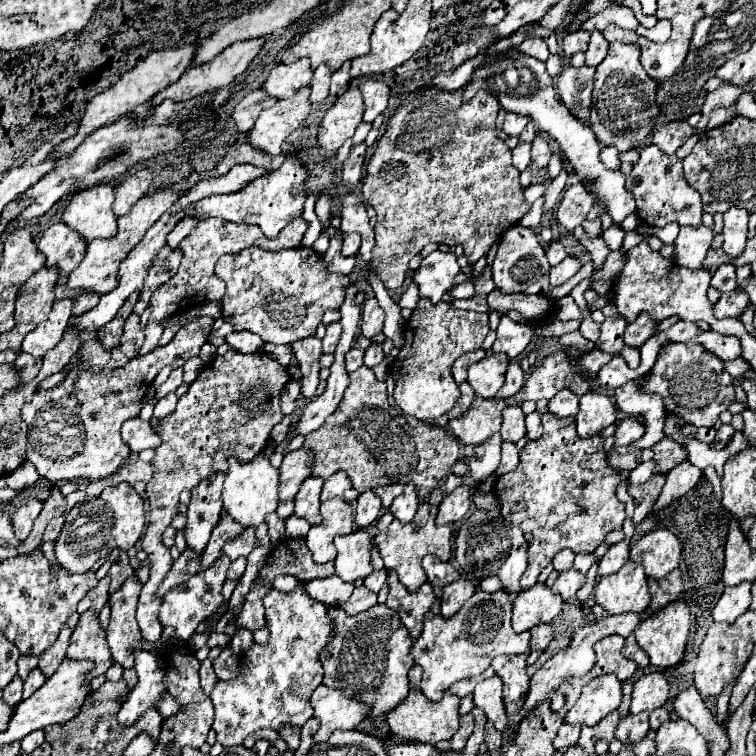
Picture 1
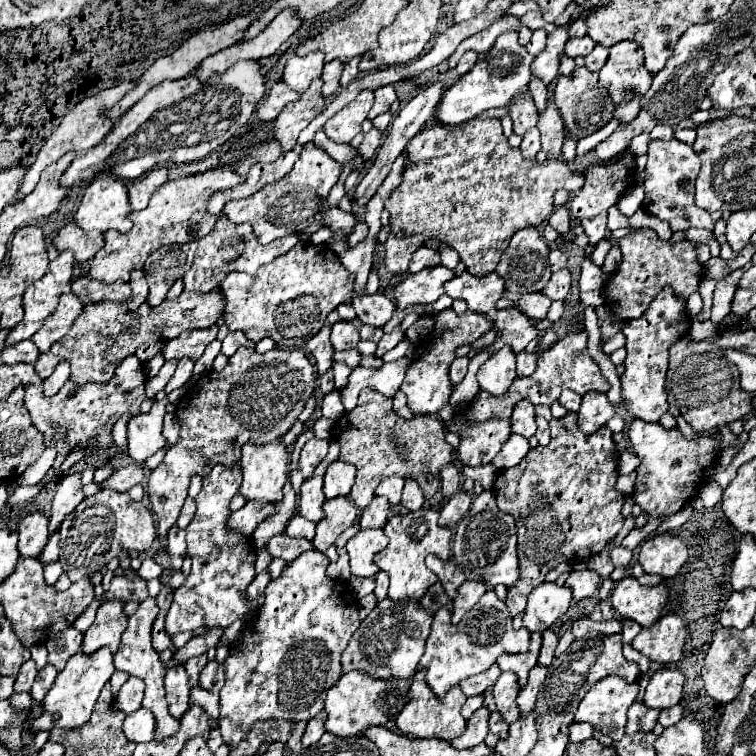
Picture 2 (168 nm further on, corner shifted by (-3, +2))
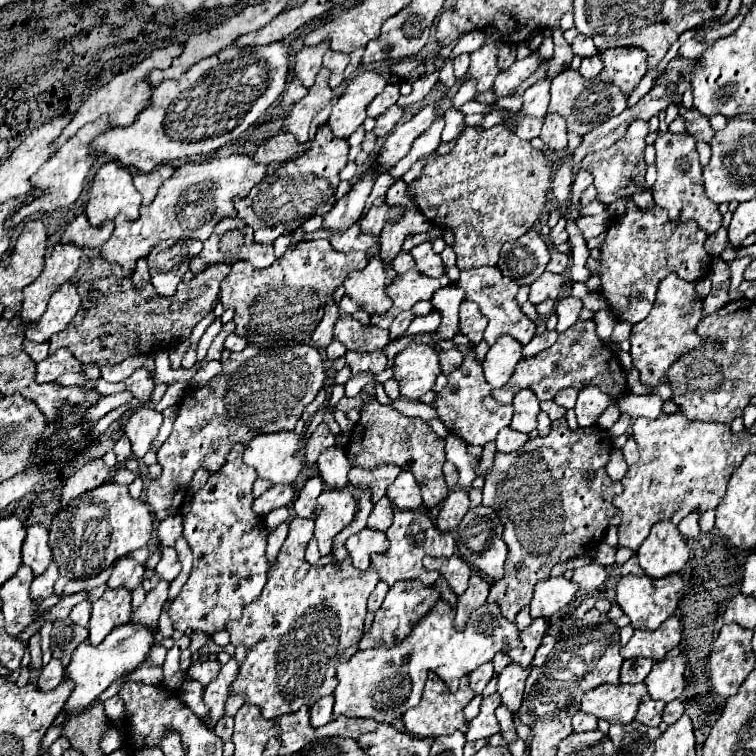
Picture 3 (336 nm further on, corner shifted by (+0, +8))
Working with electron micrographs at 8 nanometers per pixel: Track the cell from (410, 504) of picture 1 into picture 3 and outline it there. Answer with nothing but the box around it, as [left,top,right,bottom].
[388,471,422,509]

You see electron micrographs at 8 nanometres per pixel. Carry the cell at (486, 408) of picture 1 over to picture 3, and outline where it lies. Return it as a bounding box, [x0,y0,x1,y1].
[494,319,626,405]

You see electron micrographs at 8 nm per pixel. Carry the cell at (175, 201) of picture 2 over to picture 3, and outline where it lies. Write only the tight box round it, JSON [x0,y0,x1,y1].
[102,145,266,271]

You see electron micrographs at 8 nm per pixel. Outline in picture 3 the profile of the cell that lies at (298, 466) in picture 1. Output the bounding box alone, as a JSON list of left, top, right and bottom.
[304,423,334,465]

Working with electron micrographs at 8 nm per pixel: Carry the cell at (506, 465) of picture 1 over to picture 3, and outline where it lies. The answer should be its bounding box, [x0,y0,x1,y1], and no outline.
[496,427,528,453]

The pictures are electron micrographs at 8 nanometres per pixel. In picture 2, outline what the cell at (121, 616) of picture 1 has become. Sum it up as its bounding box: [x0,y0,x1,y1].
[115,597,179,741]

